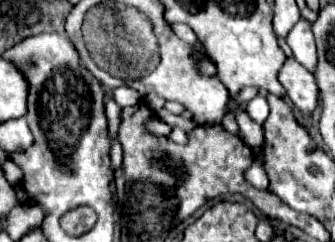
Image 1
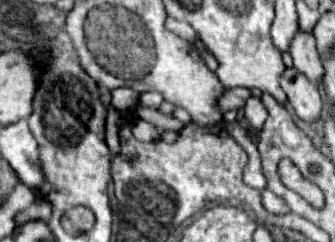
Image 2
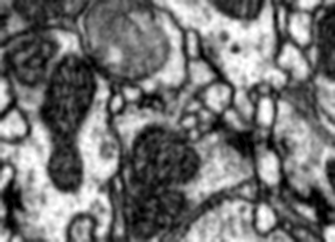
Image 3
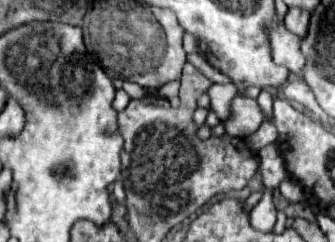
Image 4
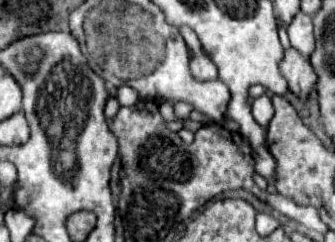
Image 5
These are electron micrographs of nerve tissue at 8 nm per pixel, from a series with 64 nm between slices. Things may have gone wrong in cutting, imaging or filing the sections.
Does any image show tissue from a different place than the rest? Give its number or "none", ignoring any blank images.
none

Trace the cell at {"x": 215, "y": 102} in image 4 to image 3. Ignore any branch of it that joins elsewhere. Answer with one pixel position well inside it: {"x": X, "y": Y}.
{"x": 217, "y": 97}

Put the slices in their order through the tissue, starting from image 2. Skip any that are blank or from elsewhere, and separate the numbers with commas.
2, 1, 5, 3, 4

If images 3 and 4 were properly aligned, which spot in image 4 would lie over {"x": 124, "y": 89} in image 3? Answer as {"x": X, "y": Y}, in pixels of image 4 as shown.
{"x": 124, "y": 89}

